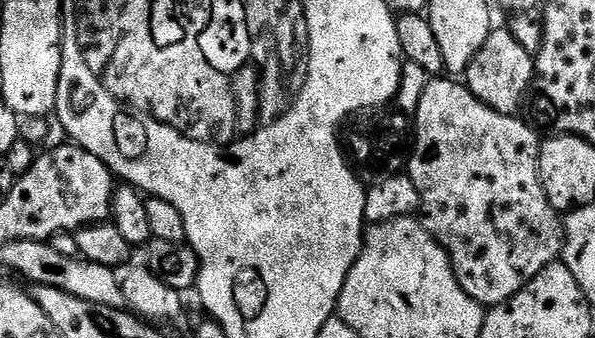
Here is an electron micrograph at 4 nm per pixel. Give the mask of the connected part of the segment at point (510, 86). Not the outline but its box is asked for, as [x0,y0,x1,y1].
[463,28,534,115]

